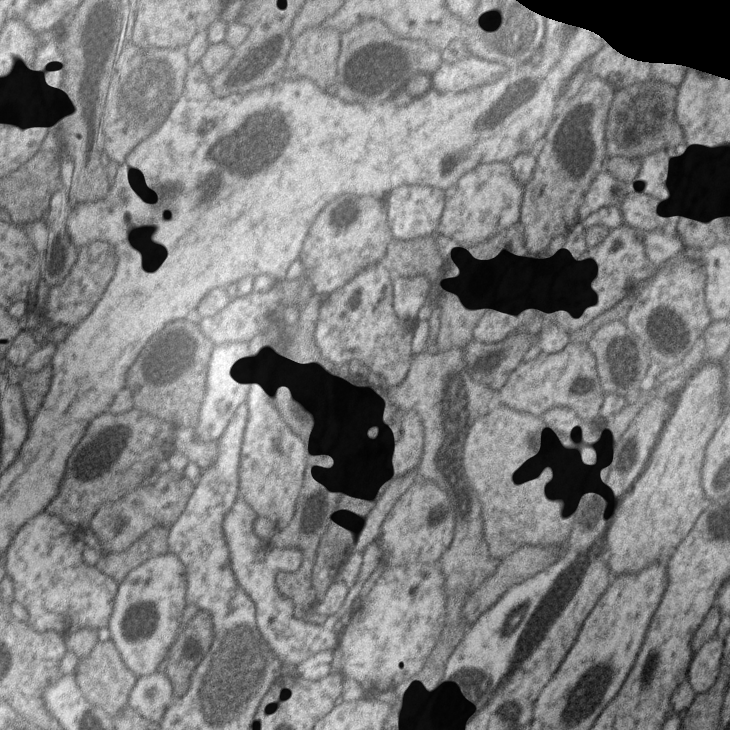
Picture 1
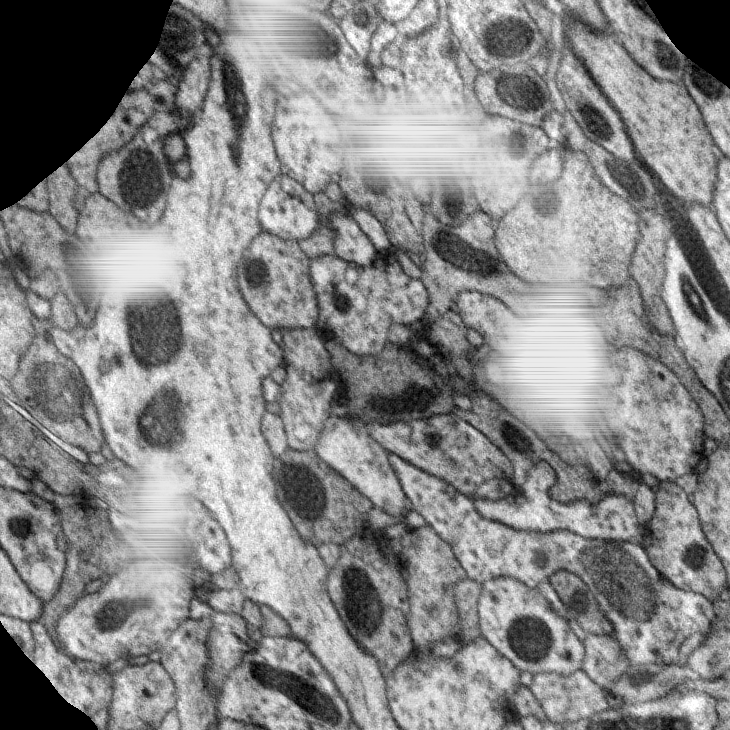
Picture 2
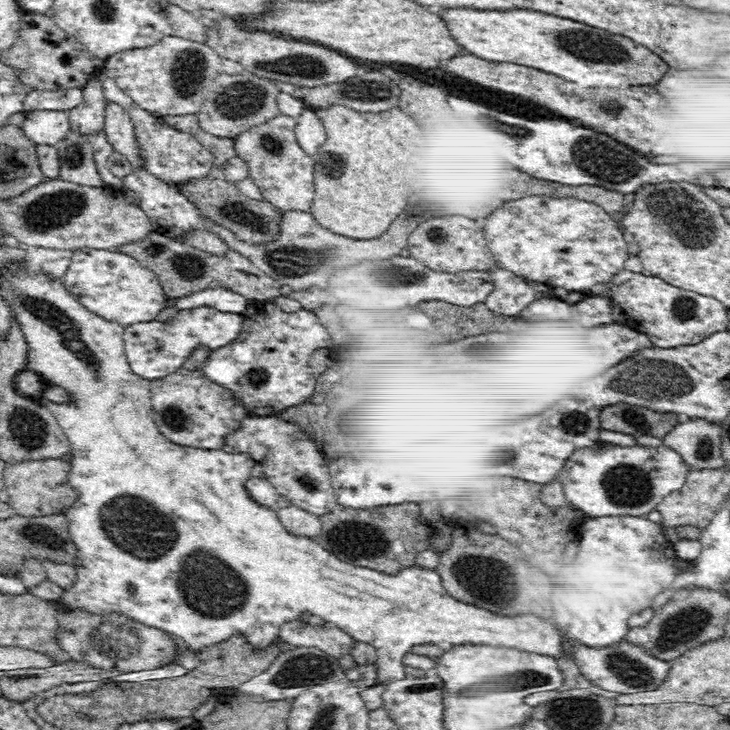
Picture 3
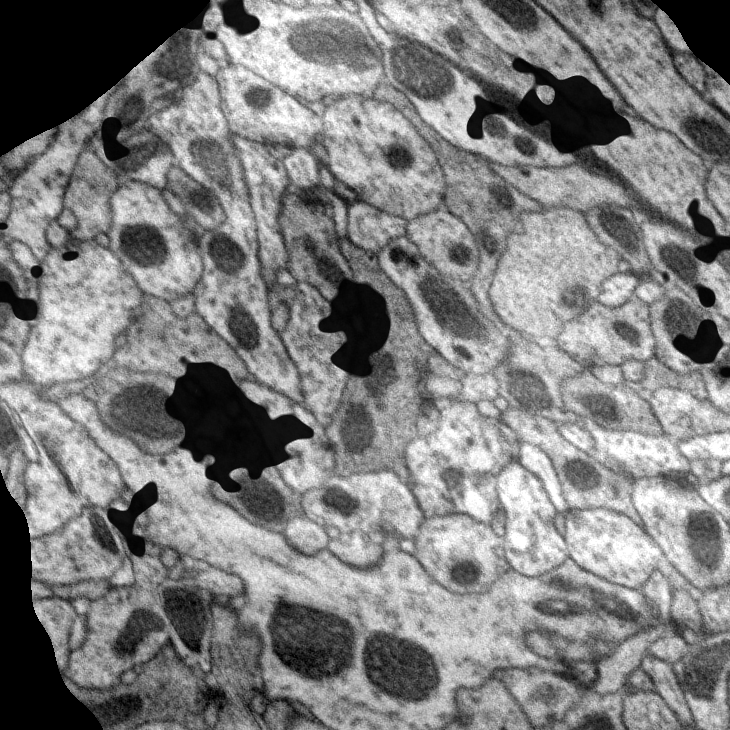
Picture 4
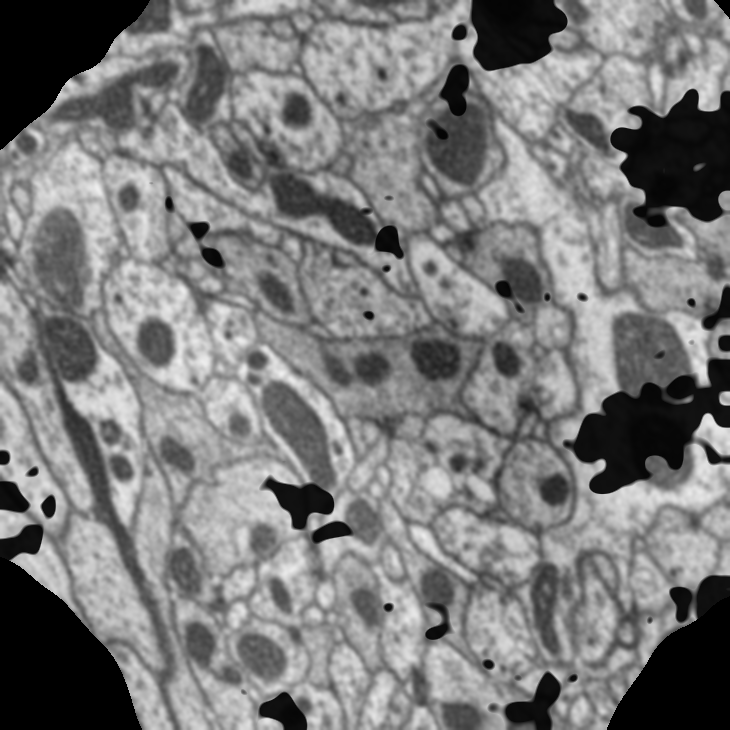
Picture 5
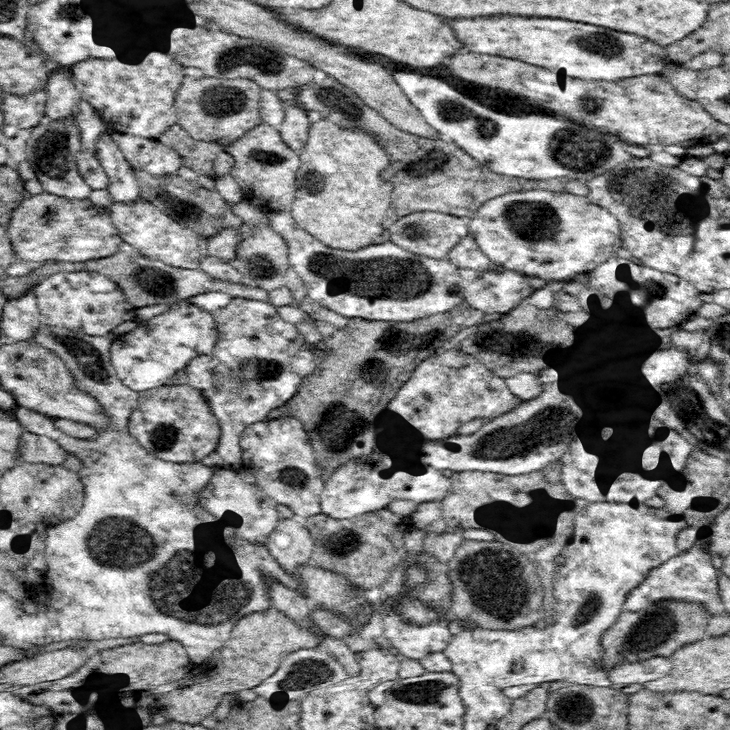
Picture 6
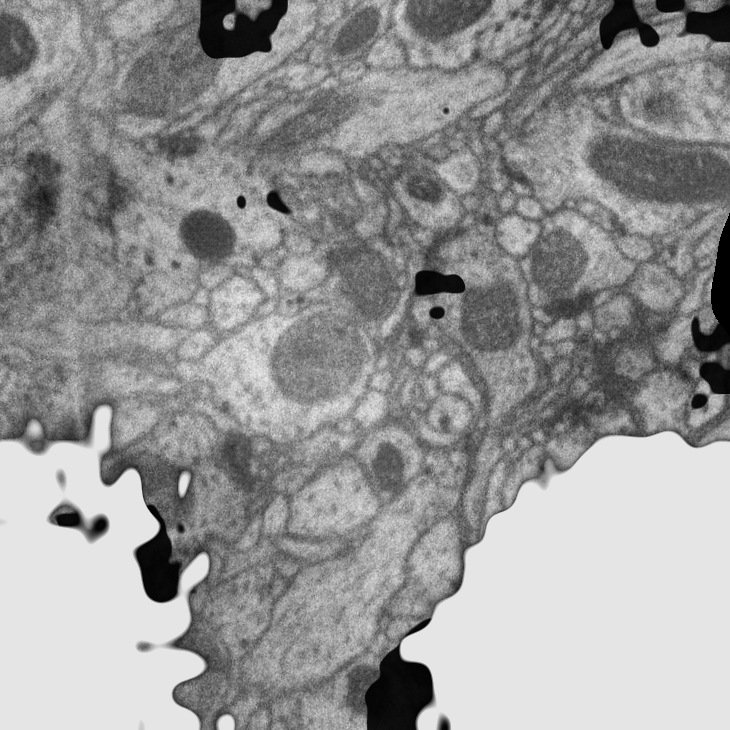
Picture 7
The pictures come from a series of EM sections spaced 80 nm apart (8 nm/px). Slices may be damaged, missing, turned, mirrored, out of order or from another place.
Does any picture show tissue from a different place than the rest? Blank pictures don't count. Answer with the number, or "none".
7

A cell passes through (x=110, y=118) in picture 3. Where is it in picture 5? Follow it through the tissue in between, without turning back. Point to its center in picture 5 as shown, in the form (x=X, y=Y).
(x=372, y=717)

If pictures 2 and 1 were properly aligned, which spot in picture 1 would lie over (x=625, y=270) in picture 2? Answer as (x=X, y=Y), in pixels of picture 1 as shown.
(x=511, y=540)

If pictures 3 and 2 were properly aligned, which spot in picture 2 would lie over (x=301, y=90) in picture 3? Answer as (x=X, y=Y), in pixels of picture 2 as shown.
(x=573, y=128)

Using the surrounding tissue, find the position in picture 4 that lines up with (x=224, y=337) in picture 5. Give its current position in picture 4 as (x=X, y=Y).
(x=379, y=223)

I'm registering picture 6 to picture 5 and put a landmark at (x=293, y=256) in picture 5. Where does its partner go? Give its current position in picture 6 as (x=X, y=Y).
(x=511, y=380)

